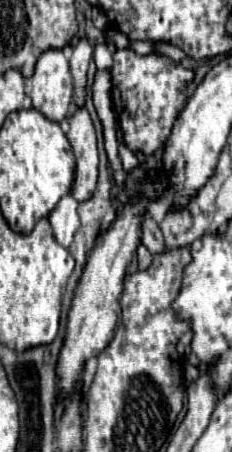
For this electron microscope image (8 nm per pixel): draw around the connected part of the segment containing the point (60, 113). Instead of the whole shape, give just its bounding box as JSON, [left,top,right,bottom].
[30,49,72,123]

